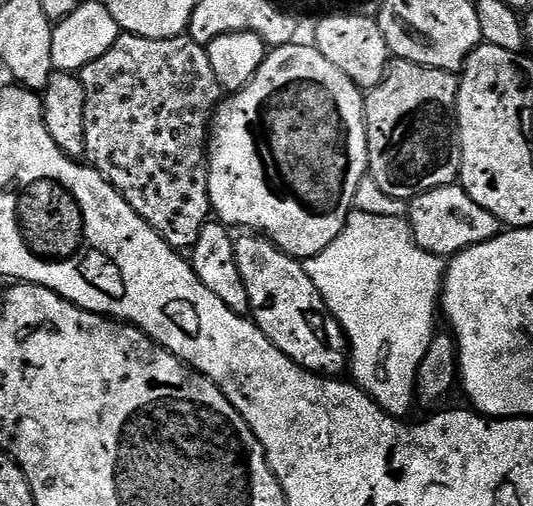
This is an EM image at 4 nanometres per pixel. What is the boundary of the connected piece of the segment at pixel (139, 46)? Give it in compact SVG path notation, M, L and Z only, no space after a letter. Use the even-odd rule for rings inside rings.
M121 34L101 58L89 62L78 73L79 81L85 86L87 101L85 102L85 156L99 173L122 194L133 206L133 210L151 229L155 231L169 247L176 250L190 250L195 247L201 230L209 223L212 215L211 199L209 198L209 129L215 114L215 109L221 103L221 89L217 82L217 74L213 74L213 65L209 63L206 47L193 42L186 35L172 40L154 40L141 38L130 34Z

